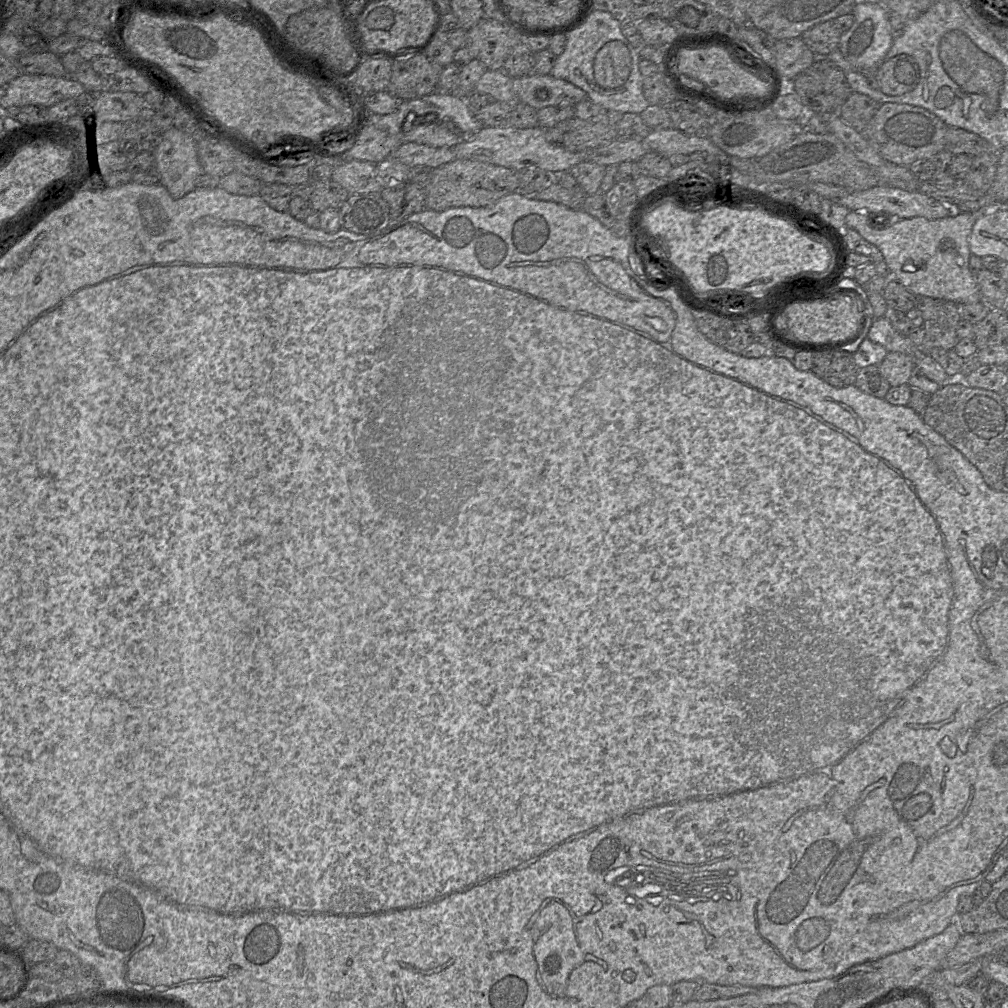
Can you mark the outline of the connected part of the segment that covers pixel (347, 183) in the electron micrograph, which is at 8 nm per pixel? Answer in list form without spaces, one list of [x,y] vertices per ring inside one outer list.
[[[349,160],[333,168],[331,179],[349,194],[376,192],[383,188],[376,175],[376,164],[369,161]]]

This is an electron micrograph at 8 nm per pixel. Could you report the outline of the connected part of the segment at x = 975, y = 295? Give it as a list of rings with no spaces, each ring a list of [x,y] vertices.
[[[984,210],[975,212],[952,211],[944,218],[930,220],[924,217],[894,219],[891,216],[875,216],[876,213],[850,211],[845,218],[845,228],[856,230],[866,241],[876,246],[891,271],[891,278],[899,281],[917,297],[930,297],[957,304],[980,302],[980,289],[976,277],[969,270],[969,236],[976,220]]]

